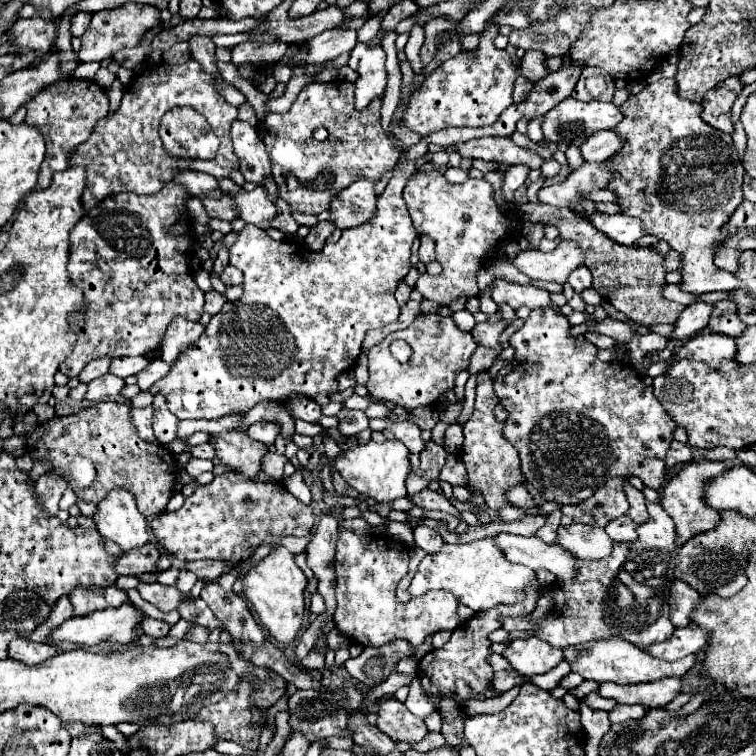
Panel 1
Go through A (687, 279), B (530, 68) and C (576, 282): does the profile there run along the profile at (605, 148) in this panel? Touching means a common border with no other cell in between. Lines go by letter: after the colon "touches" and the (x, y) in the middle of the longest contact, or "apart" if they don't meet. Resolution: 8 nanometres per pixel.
A: touches (618, 147)
B: apart
C: apart

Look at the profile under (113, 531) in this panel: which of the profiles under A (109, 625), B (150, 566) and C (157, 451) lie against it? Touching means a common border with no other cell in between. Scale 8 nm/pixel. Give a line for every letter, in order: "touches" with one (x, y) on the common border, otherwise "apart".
A: apart
B: touches (139, 546)
C: touches (133, 499)

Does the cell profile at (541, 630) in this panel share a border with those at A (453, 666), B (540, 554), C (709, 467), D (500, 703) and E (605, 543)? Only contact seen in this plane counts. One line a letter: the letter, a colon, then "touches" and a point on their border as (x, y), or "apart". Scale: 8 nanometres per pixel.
A: touches (511, 616)
B: touches (574, 577)
C: touches (672, 520)
D: apart
E: touches (599, 558)

